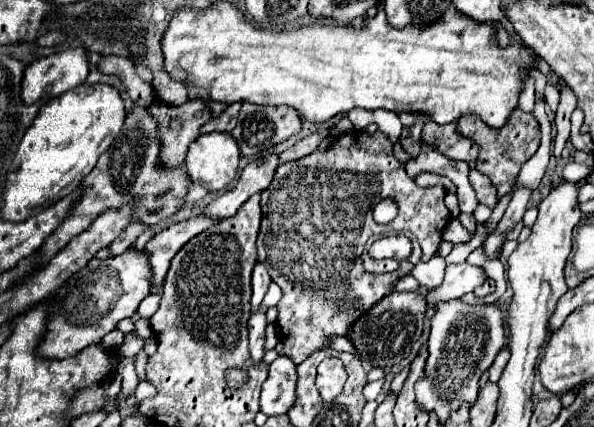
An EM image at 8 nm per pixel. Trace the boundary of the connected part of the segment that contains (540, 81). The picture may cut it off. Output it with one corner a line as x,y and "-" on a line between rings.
536,68
529,70
529,76
535,77
535,98
545,100
546,76

